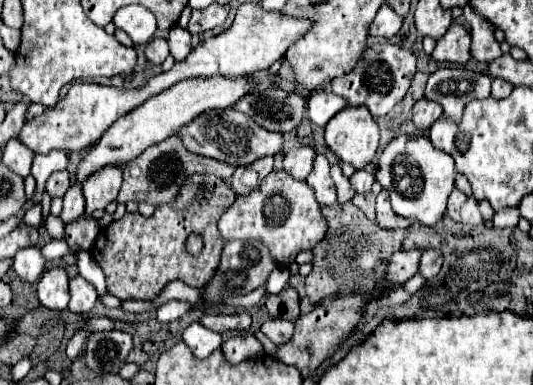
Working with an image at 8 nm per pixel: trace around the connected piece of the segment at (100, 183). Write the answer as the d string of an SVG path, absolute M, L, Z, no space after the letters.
M104 167L84 181L82 191L86 199L86 219L92 219L96 209L106 209L120 191L122 185L122 167Z

